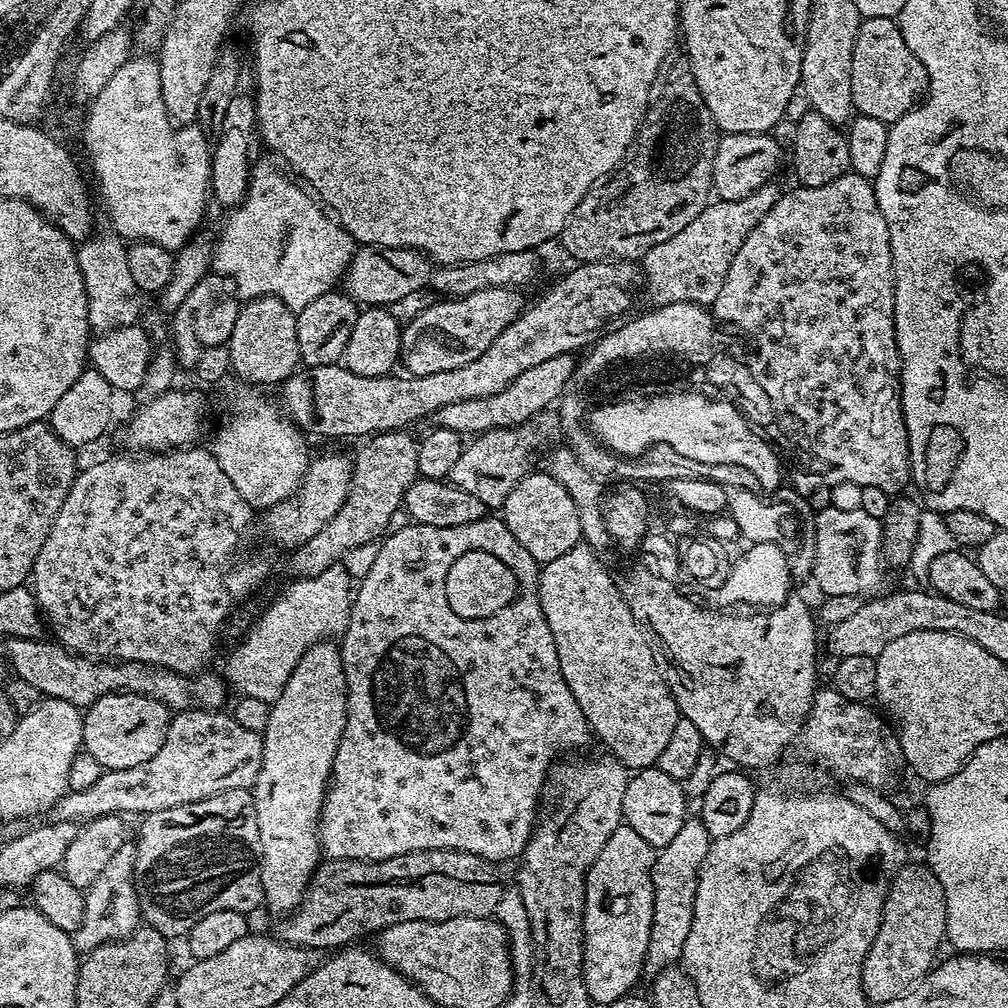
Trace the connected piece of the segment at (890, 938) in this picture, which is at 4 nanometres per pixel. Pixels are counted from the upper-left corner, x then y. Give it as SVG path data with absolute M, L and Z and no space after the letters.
M905 863L903 870L892 879L884 903L884 917L862 966L862 986L869 1005L882 1006L894 998L906 995L910 989L916 987L933 967L937 959L936 951L939 950L940 943L943 945L946 940L945 930L946 894L942 894L942 882L938 882L938 878L930 871L927 863Z

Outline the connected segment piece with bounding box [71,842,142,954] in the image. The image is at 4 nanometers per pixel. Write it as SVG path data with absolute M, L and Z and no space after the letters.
M124 843L118 854L114 854L114 858L110 858L110 863L102 869L102 874L98 874L98 878L94 878L92 885L84 892L82 926L78 926L78 930L71 933L72 945L76 947L77 953L87 954L103 944L125 940L141 927L140 899L136 893L134 878L135 854L135 843Z

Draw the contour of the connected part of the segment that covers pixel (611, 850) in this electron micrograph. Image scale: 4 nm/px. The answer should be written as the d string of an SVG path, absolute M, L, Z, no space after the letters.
M622 826L606 838L594 866L590 866L584 895L584 981L593 1005L610 1006L616 1000L629 995L632 988L645 975L644 955L650 942L650 926L654 918L654 882L652 881L652 861L654 850L639 834L627 826Z

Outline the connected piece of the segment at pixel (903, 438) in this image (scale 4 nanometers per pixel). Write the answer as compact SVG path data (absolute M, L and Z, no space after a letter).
M849 170L842 178L834 178L834 182L826 182L826 186L793 187L793 192L785 191L778 202L750 230L746 242L738 249L734 263L730 266L730 274L726 274L726 282L722 282L722 290L718 298L710 305L710 311L717 321L733 324L740 332L745 332L756 343L754 355L764 364L764 384L768 384L768 392L772 396L780 396L784 400L784 408L792 408L796 416L804 416L808 420L808 428L818 442L816 454L822 460L828 460L838 466L830 466L830 490L836 490L841 484L856 484L860 488L878 486L878 490L889 494L903 493L912 479L912 463L908 449L906 422L902 414L902 398L900 397L900 351L896 341L894 326L894 274L892 273L892 255L890 254L890 230L886 230L886 218L882 218L882 210L878 210L878 198L873 181L862 178L858 173Z

